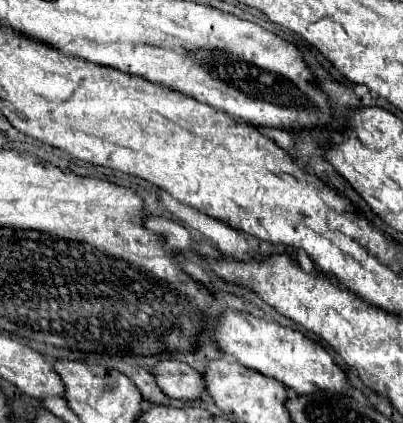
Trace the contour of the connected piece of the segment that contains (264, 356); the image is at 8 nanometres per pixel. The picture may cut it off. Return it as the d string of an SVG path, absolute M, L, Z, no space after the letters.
M226 310L216 318L212 342L222 354L228 354L236 362L246 364L260 374L282 382L296 394L312 394L320 390L326 390L330 394L348 394L346 374L334 364L332 356L318 342L306 338L298 330L290 330L276 322L256 318L248 312Z

